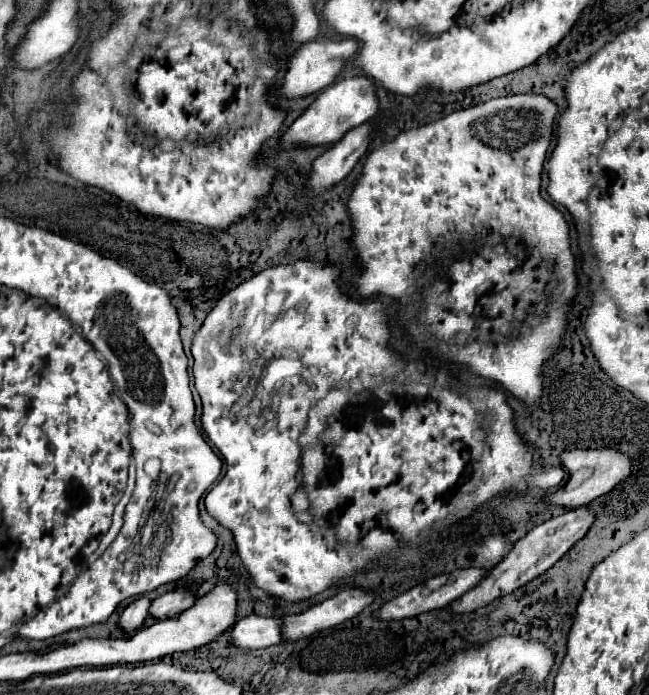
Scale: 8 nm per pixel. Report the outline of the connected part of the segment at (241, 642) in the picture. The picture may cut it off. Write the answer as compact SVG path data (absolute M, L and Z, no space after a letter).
M250 615L240 619L232 631L230 639L240 649L264 649L282 643L282 621L278 617L258 617Z

